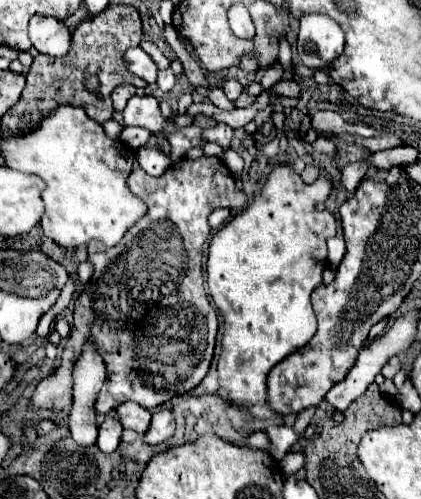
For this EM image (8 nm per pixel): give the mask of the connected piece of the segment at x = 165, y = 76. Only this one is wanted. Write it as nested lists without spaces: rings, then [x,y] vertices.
[[[164,69],[158,73],[158,87],[162,91],[170,91],[174,87],[174,83],[176,83],[176,77],[174,77],[172,69]]]

